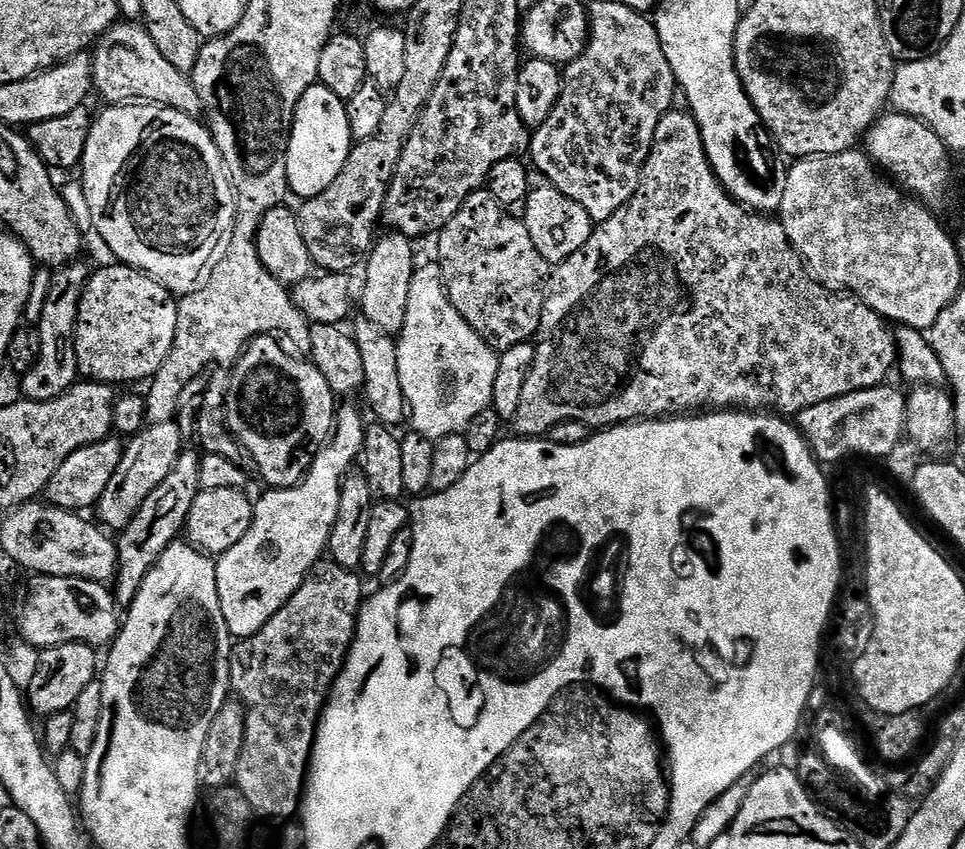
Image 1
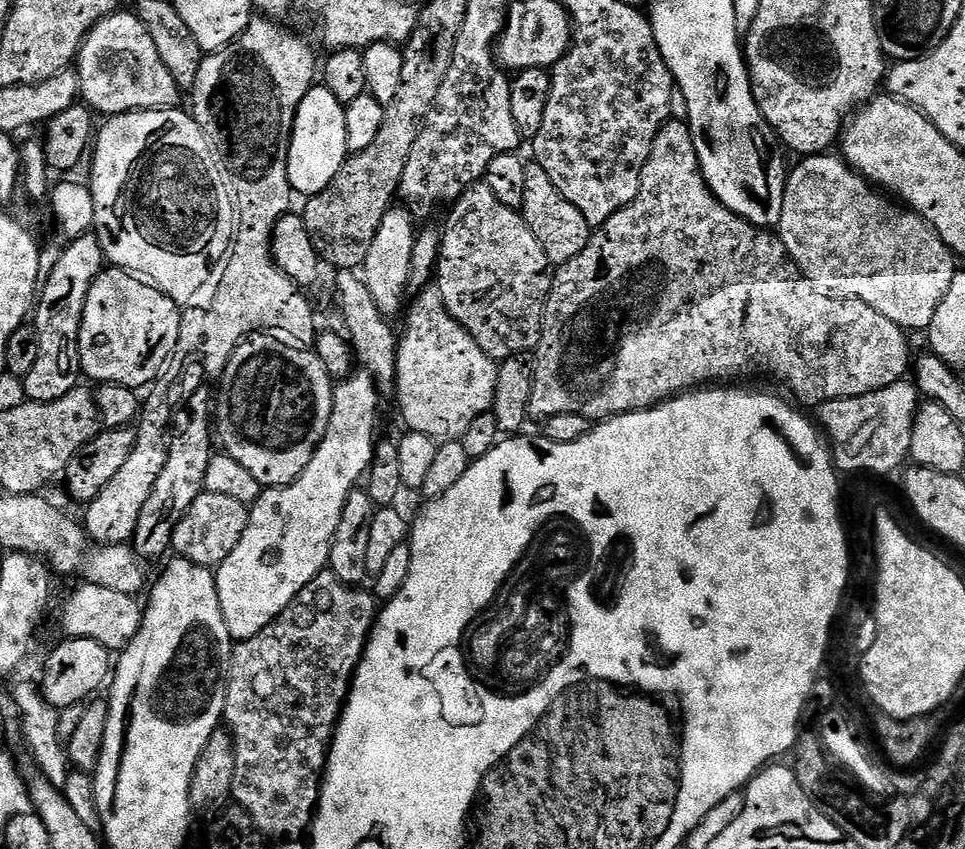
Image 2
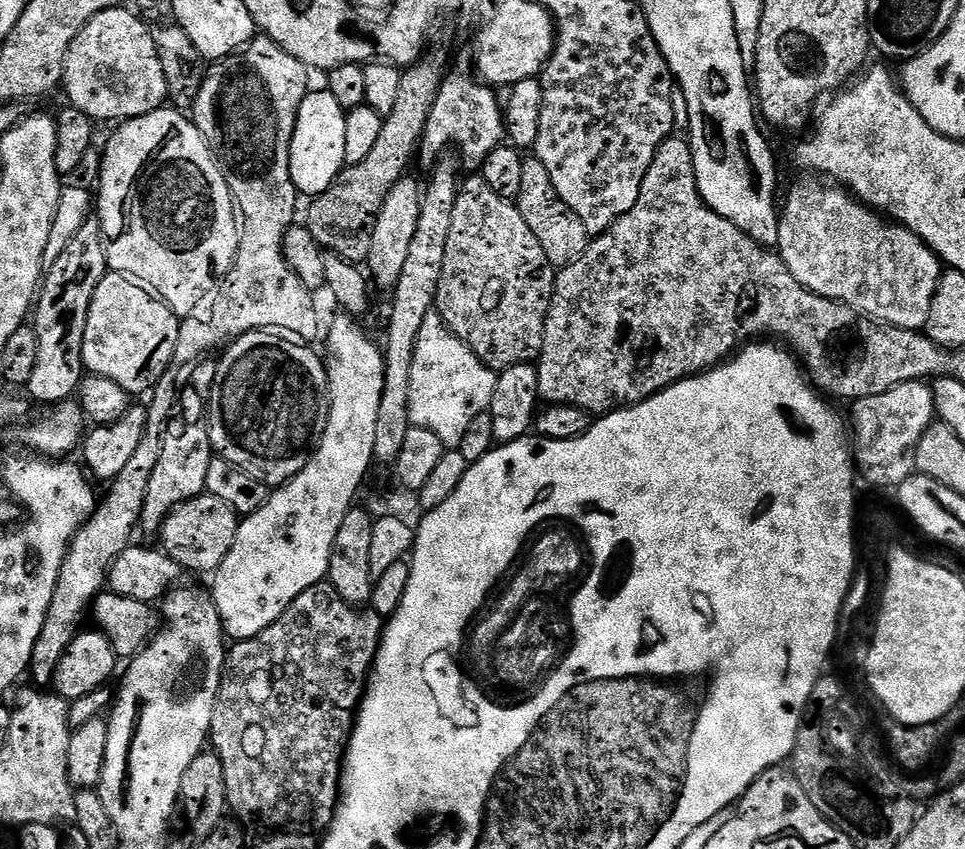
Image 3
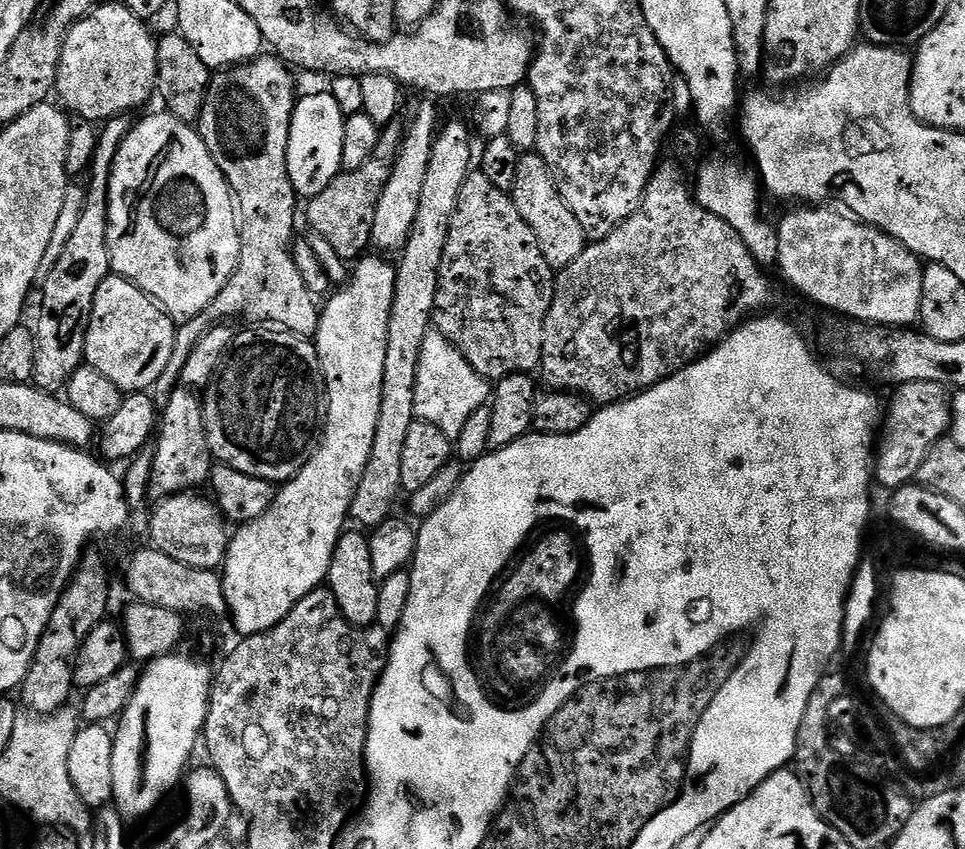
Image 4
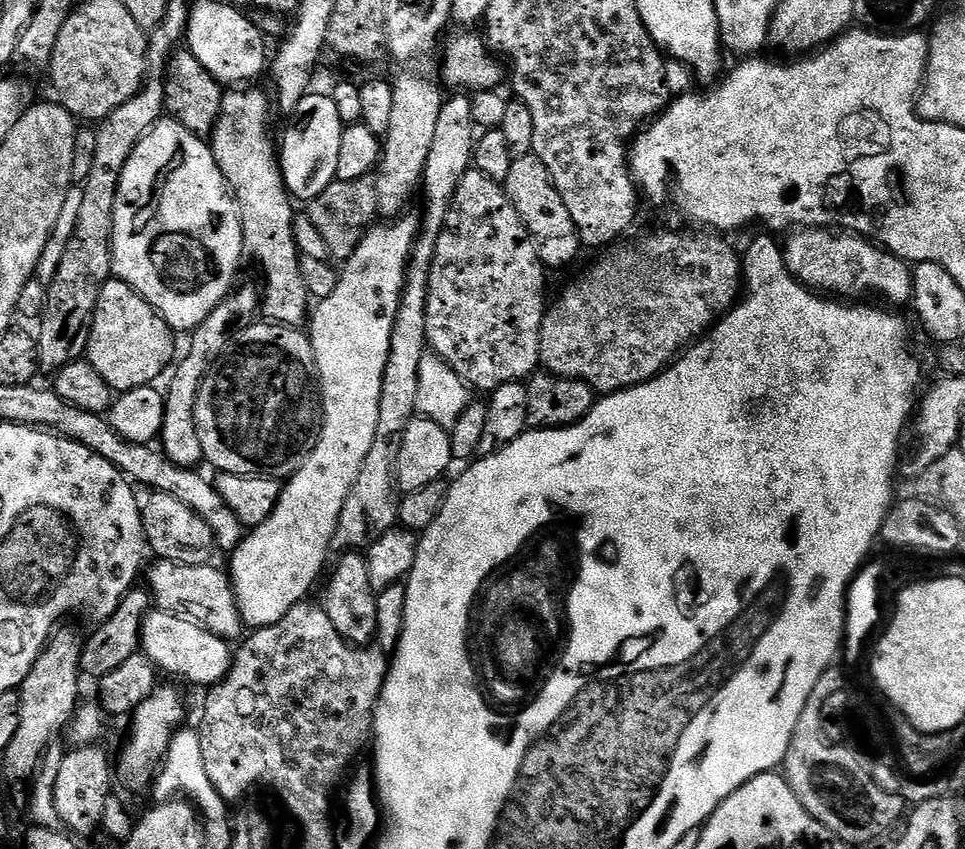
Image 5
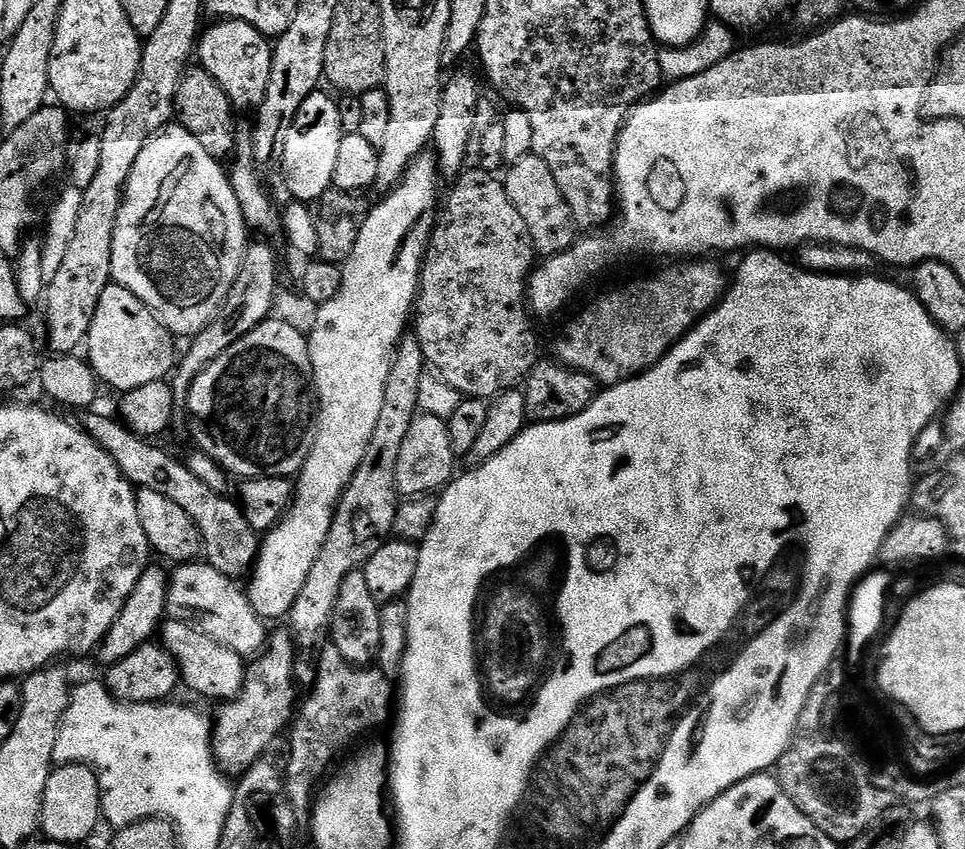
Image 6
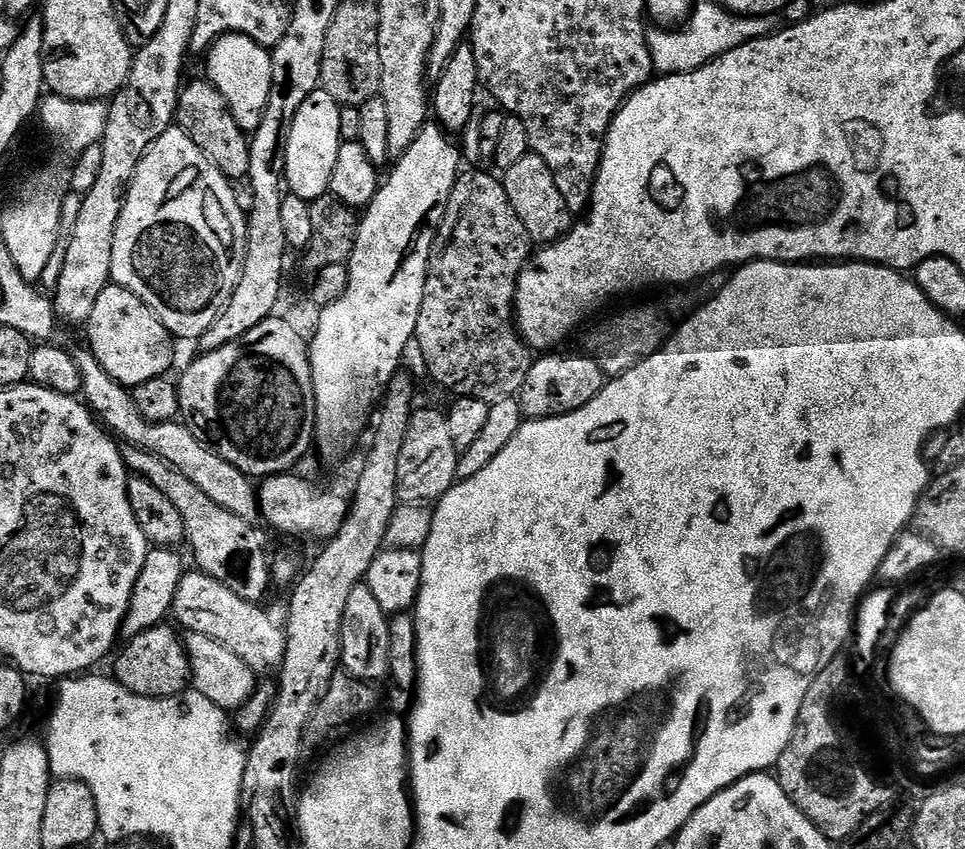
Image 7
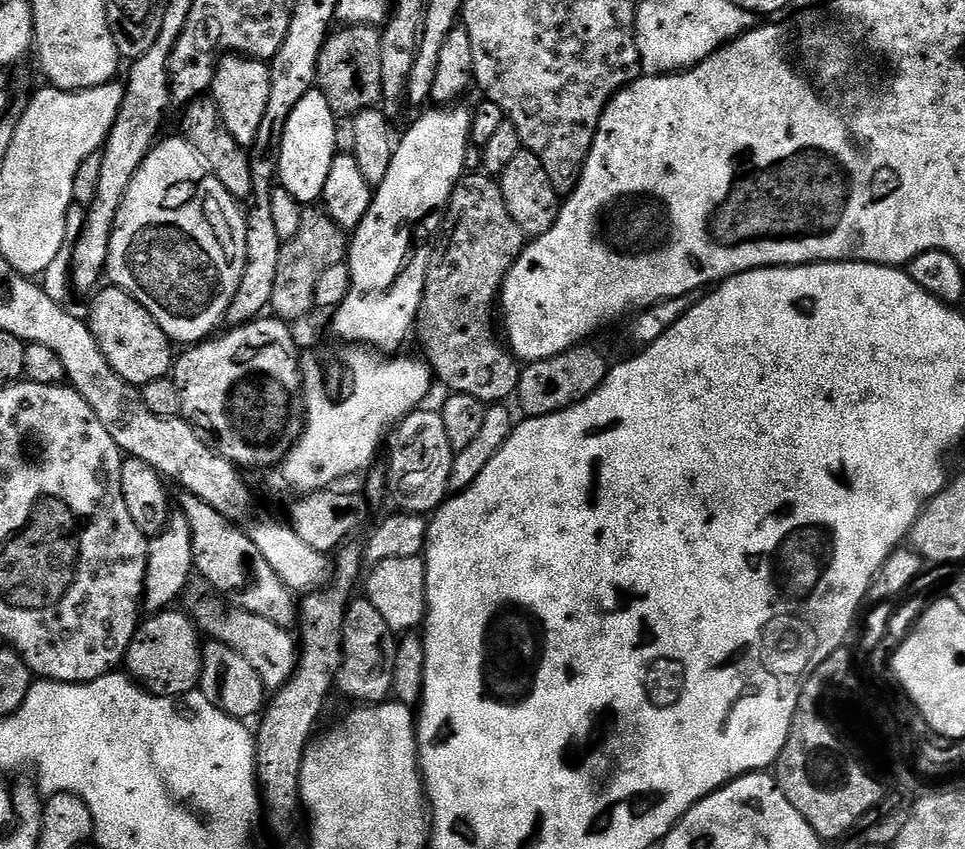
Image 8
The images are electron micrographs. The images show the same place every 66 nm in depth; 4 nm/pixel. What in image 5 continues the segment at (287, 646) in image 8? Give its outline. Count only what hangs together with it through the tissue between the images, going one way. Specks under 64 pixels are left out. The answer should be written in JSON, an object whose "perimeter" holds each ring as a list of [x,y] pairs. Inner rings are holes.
{"perimeter":[[[157,559],[155,563],[152,569],[147,569],[146,588],[150,593],[151,603],[156,608],[184,616],[187,620],[195,620],[206,630],[210,630],[210,634],[221,636],[229,642],[239,641],[245,635],[246,625],[240,617],[232,582],[225,569],[223,572],[220,568],[212,568],[211,563],[186,566],[161,559]]]}

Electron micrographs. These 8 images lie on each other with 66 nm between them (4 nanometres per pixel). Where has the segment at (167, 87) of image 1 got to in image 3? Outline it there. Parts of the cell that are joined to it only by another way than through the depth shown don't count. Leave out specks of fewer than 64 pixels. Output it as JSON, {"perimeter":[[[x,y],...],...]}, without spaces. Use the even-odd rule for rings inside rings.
{"perimeter":[[[111,8],[90,18],[66,54],[62,92],[68,95],[71,107],[82,110],[93,122],[133,120],[165,107],[168,100],[166,74],[162,74],[153,29],[126,8]]]}

